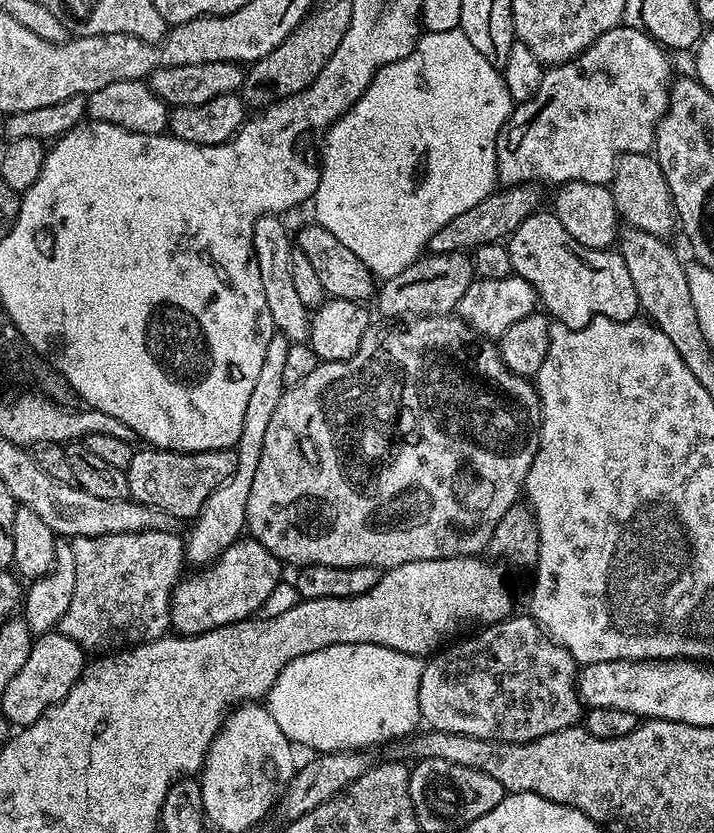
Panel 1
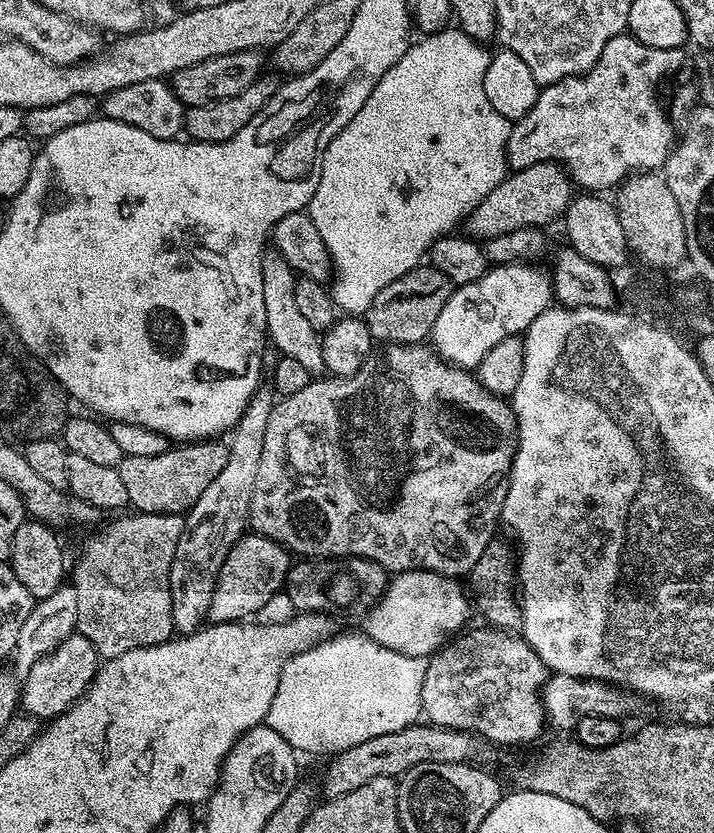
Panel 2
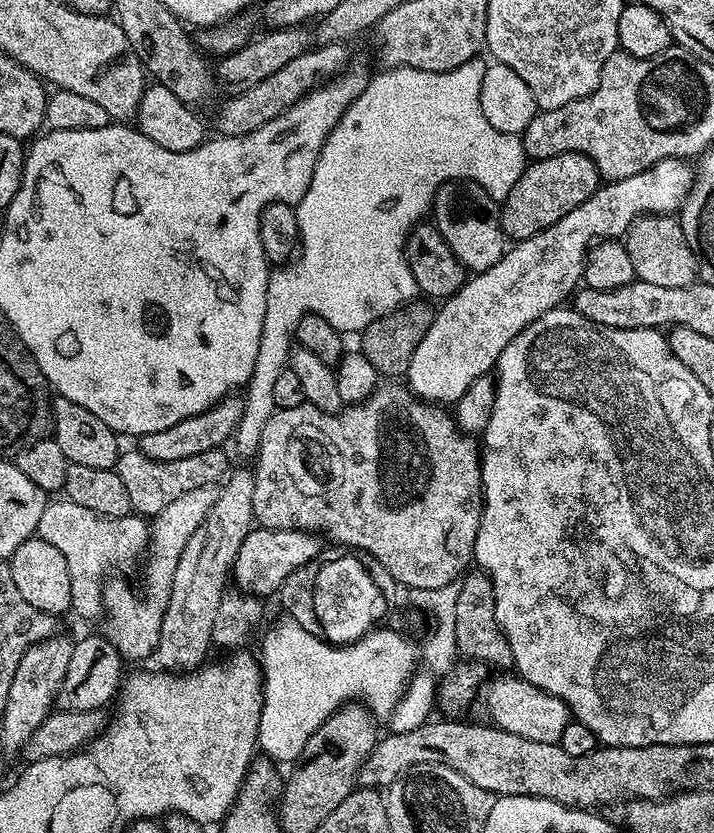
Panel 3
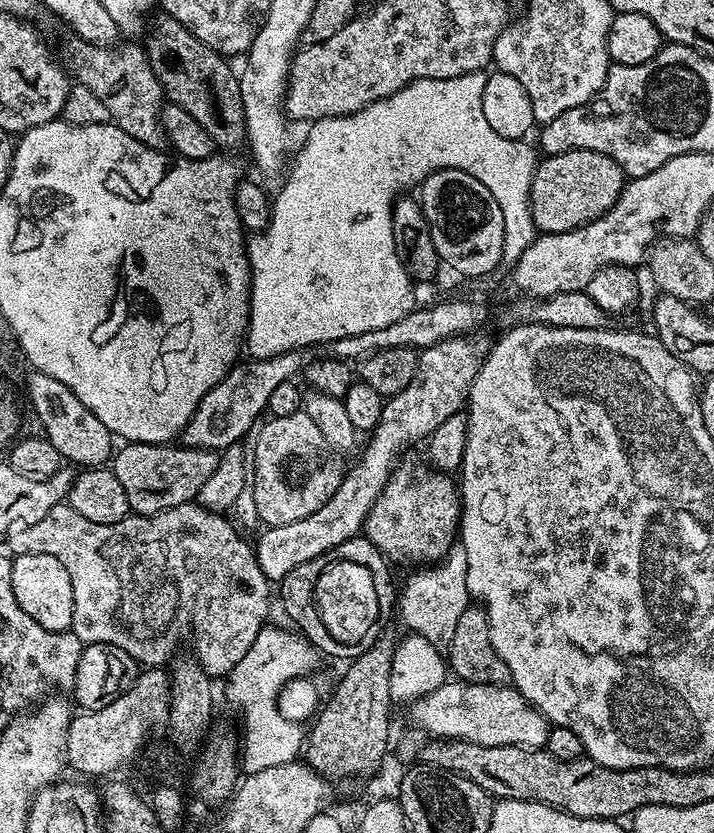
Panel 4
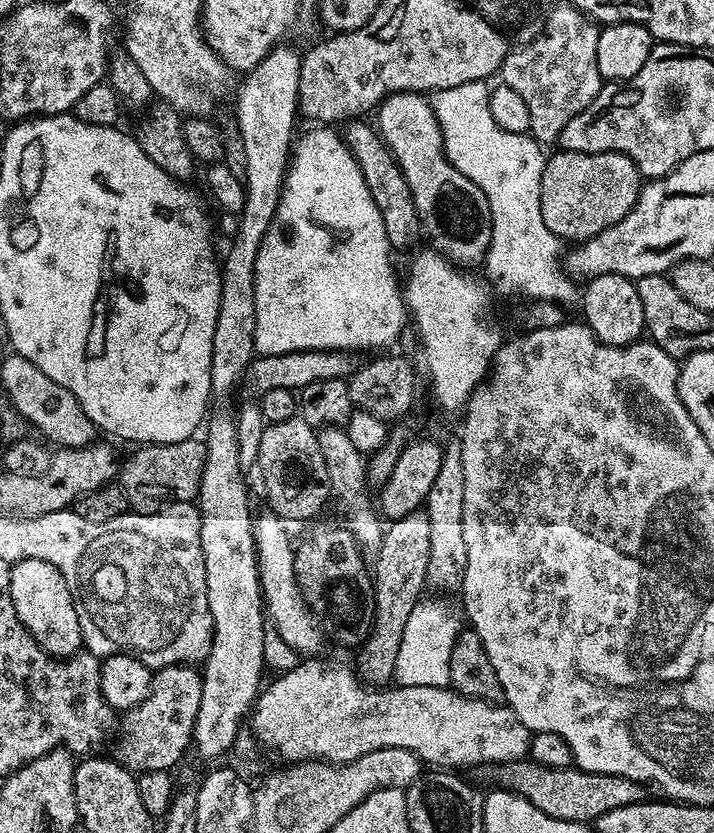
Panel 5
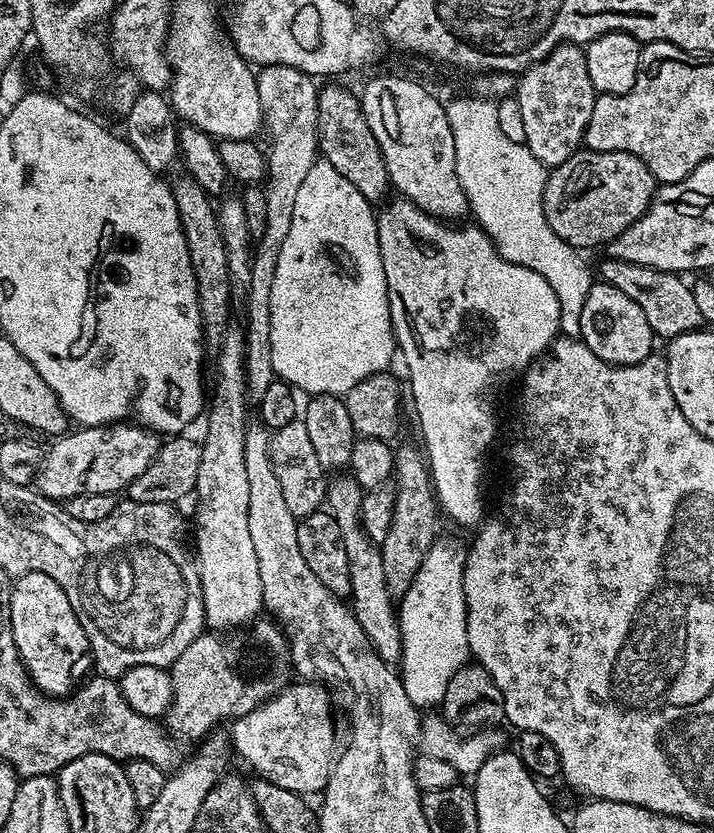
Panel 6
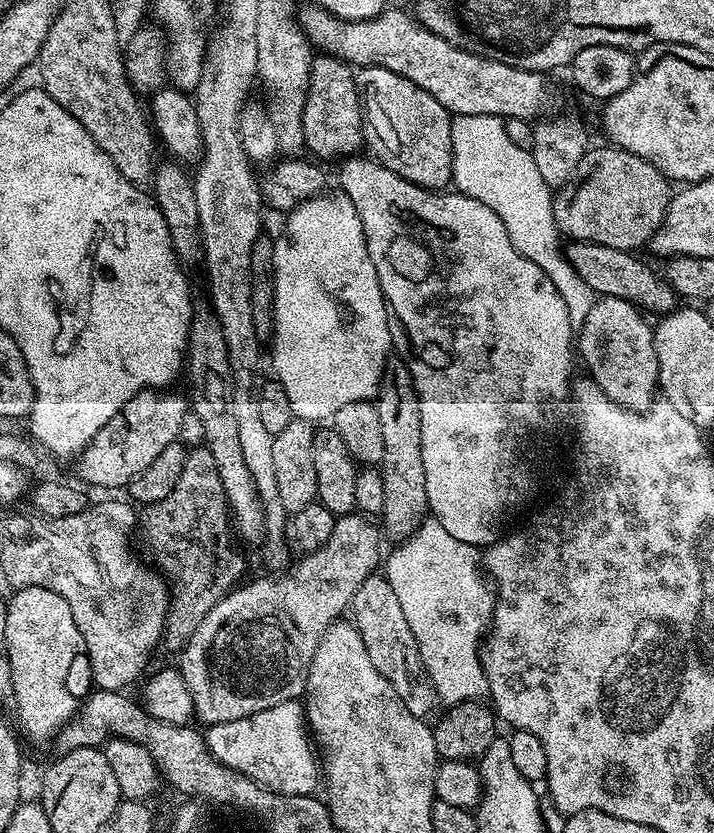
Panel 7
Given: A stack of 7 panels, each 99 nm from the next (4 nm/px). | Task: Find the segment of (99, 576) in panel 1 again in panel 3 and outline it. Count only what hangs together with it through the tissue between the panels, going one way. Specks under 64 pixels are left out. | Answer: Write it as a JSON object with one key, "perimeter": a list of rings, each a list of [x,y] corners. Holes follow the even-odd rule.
{"perimeter":[[[215,487],[202,490],[189,490],[179,498],[174,498],[170,506],[162,509],[157,516],[151,517],[150,535],[146,549],[148,565],[144,568],[144,600],[128,584],[120,580],[109,579],[104,586],[104,612],[108,621],[102,628],[103,635],[120,651],[125,661],[144,660],[153,655],[158,646],[158,634],[162,630],[162,618],[170,598],[174,570],[178,570],[178,558],[186,550],[186,542],[194,530],[210,514],[210,508],[216,501]]]}

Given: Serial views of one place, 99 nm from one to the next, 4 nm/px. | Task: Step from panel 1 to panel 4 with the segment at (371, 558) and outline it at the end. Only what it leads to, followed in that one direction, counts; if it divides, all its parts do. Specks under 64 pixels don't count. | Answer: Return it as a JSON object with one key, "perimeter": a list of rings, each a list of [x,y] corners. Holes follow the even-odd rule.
{"perimeter":[[[303,410],[289,416],[265,419],[255,436],[256,449],[251,449],[250,452],[250,496],[252,492],[252,504],[256,507],[256,516],[261,520],[261,525],[273,528],[298,522],[314,514],[314,510],[318,510],[332,497],[334,490],[338,490],[342,468],[340,472],[340,464],[336,461],[337,453],[328,445],[326,438],[322,438],[322,430],[314,426],[312,419]],[[427,463],[403,464],[393,471],[384,493],[369,510],[362,532],[393,565],[434,565],[458,540],[462,511],[458,484],[451,475],[433,470]]]}

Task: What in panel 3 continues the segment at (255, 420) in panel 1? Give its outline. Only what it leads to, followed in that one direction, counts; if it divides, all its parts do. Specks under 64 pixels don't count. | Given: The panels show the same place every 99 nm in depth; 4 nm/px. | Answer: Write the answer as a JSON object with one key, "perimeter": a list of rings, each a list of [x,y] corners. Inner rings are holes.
{"perimeter":[[[244,468],[229,471],[219,485],[216,501],[210,514],[190,534],[182,558],[178,558],[178,570],[174,570],[168,605],[162,618],[162,630],[158,634],[158,646],[154,653],[161,669],[173,674],[195,670],[205,663],[208,648],[213,647],[212,631],[220,613],[220,604],[226,599],[224,587],[230,584],[232,565],[236,555],[254,527],[252,499],[254,475]]]}

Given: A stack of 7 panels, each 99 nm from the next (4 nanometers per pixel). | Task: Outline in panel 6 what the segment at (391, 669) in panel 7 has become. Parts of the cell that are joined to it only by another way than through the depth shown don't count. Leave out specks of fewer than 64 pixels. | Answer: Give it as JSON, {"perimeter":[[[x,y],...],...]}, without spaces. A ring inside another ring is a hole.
{"perimeter":[[[336,474],[336,476],[327,481],[326,484],[326,508],[332,513],[332,517],[338,522],[342,542],[346,546],[346,558],[350,566],[350,607],[358,618],[362,630],[366,630],[366,638],[370,638],[372,648],[380,655],[383,660],[391,665],[395,665],[402,654],[402,634],[400,633],[400,621],[398,619],[398,608],[394,603],[392,591],[388,589],[386,582],[386,570],[382,570],[382,554],[380,549],[368,535],[365,534],[364,528],[360,525],[360,507],[365,489],[358,486],[358,482],[350,474]]]}

